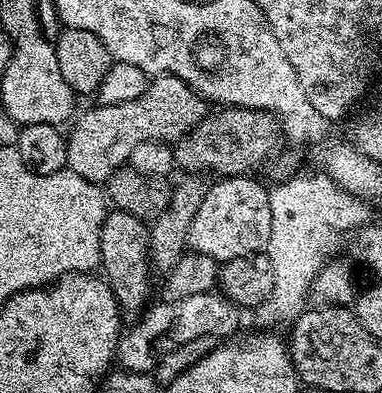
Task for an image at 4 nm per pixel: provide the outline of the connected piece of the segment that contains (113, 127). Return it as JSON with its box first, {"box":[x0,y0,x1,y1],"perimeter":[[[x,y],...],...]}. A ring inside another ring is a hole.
{"box":[66,76,208,185],"perimeter":[[[175,76],[151,79],[144,94],[140,94],[140,98],[132,98],[132,102],[98,104],[93,107],[82,117],[79,115],[73,121],[74,129],[69,129],[66,138],[66,168],[96,185],[109,180],[117,168],[123,167],[129,161],[132,150],[140,146],[140,142],[177,142],[188,135],[208,112],[207,101]]]}

